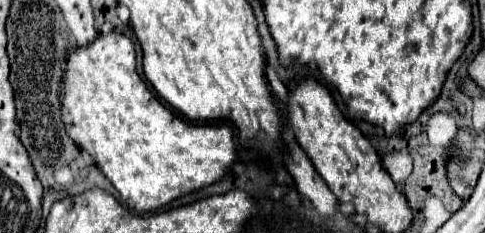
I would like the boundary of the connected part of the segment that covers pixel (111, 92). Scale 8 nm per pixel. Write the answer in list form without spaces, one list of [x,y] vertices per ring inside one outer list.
[[[99,33],[95,43],[77,49],[69,55],[63,79],[63,123],[75,143],[89,151],[103,175],[115,185],[127,205],[139,213],[155,211],[187,193],[209,187],[225,177],[231,169],[237,149],[233,145],[233,129],[223,125],[191,125],[179,115],[173,115],[147,89],[137,73],[137,55],[133,43],[123,33]]]

